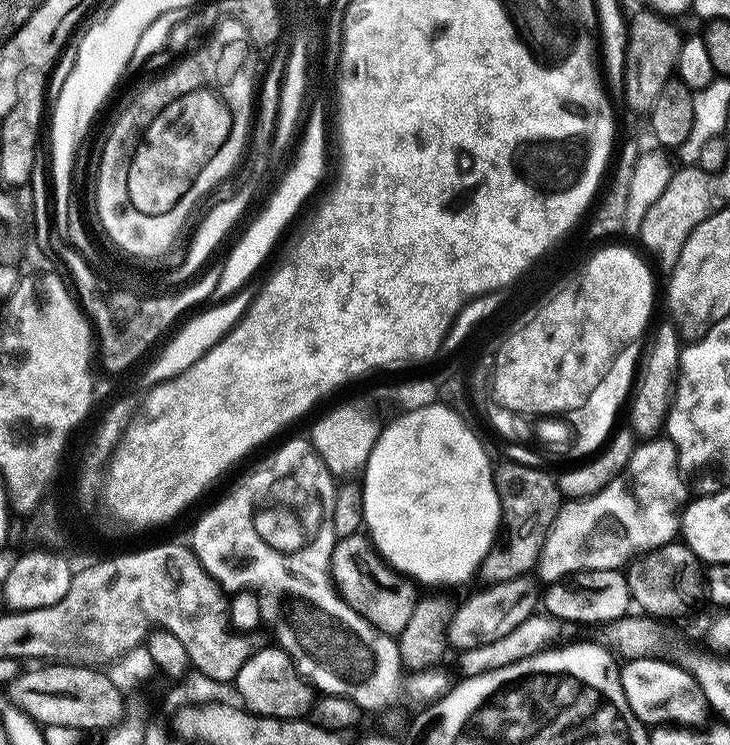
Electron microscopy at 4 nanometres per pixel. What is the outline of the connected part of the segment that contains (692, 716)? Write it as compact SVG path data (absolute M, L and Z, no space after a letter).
M655 656L630 660L620 669L620 681L630 710L634 710L645 726L704 726L709 723L706 698L696 679L679 663Z

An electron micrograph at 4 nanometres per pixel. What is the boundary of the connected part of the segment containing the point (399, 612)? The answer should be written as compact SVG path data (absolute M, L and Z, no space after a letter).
M355 534L337 539L332 551L330 571L332 583L336 585L340 597L358 615L366 618L366 622L393 638L406 630L406 622L410 622L410 614L414 614L418 599L417 585L385 561L367 535Z

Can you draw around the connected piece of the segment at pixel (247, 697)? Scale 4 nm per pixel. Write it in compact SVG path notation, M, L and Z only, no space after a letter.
M257 647L242 666L242 670L238 670L234 683L242 694L245 708L259 716L273 716L283 720L299 720L307 717L314 703L312 685L300 675L294 662L284 653L283 648L271 647Z

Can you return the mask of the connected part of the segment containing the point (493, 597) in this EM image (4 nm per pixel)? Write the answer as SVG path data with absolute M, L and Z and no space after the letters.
M527 575L514 578L510 582L498 582L497 584L481 587L481 592L474 593L469 600L462 601L455 609L448 627L449 645L456 650L484 646L486 643L495 642L498 638L505 637L516 626L521 626L522 622L531 618L537 611L542 600L541 589L539 587L536 589L535 583L537 584L537 581L531 575Z

